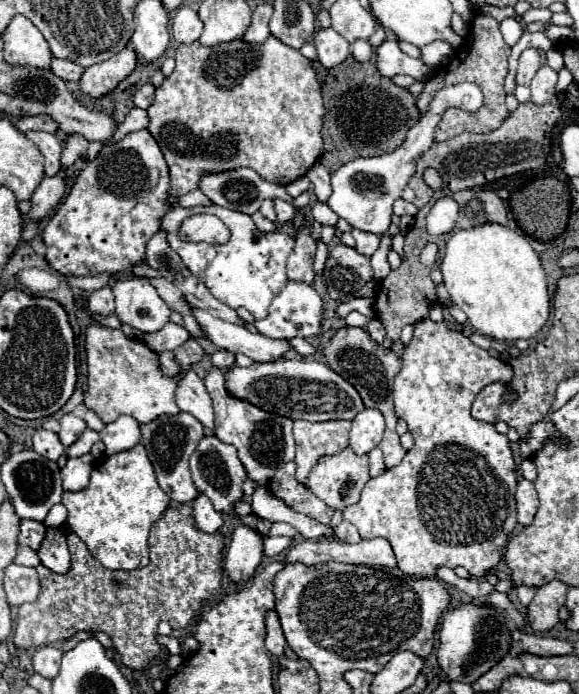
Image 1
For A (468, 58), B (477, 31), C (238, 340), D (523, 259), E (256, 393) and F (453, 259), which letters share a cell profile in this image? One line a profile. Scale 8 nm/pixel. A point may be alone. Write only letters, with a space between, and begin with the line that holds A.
A B
C
D F
E

